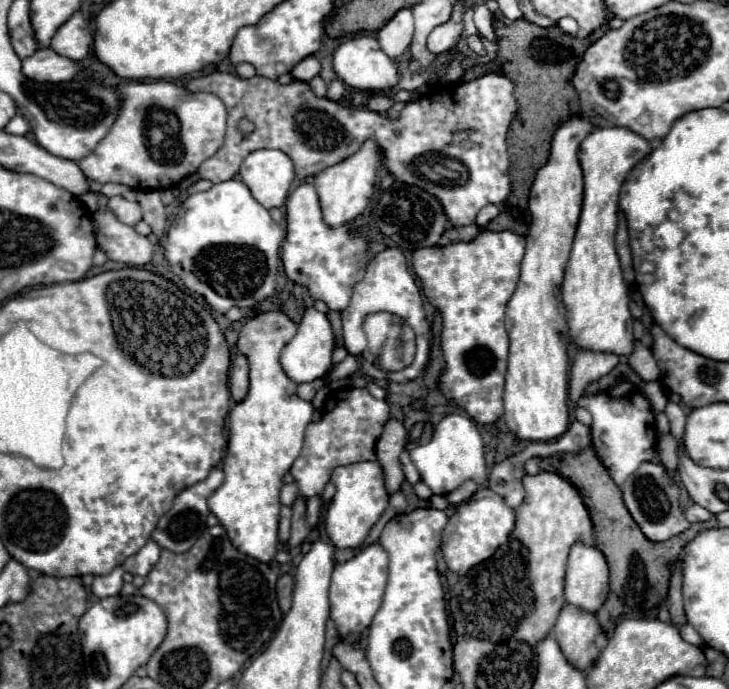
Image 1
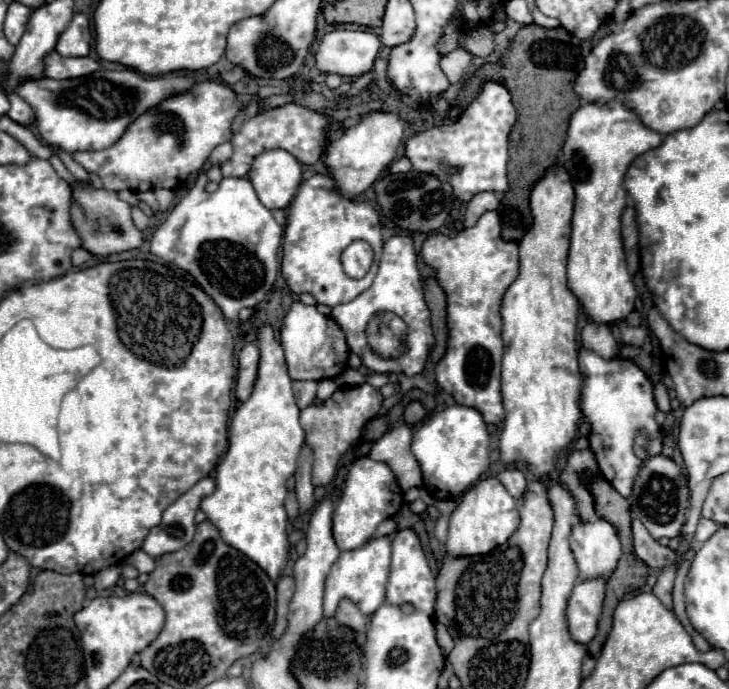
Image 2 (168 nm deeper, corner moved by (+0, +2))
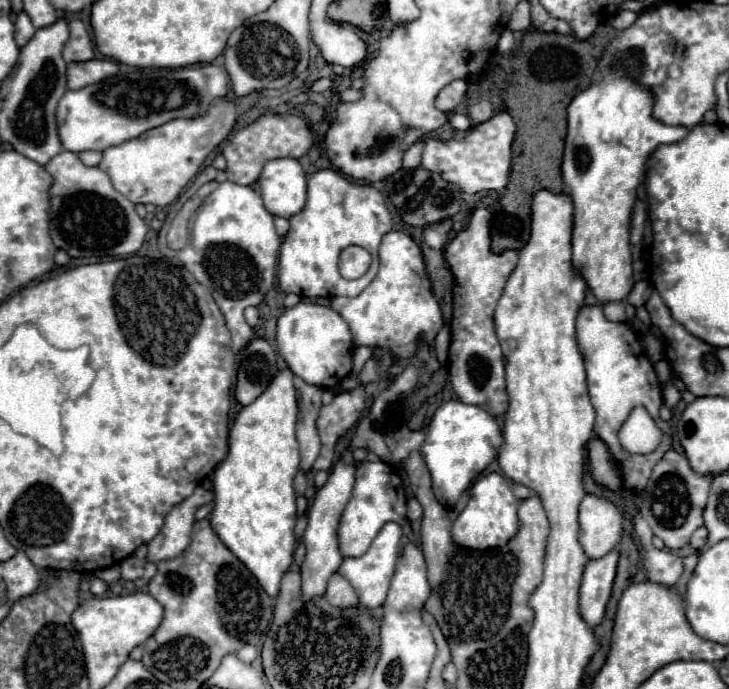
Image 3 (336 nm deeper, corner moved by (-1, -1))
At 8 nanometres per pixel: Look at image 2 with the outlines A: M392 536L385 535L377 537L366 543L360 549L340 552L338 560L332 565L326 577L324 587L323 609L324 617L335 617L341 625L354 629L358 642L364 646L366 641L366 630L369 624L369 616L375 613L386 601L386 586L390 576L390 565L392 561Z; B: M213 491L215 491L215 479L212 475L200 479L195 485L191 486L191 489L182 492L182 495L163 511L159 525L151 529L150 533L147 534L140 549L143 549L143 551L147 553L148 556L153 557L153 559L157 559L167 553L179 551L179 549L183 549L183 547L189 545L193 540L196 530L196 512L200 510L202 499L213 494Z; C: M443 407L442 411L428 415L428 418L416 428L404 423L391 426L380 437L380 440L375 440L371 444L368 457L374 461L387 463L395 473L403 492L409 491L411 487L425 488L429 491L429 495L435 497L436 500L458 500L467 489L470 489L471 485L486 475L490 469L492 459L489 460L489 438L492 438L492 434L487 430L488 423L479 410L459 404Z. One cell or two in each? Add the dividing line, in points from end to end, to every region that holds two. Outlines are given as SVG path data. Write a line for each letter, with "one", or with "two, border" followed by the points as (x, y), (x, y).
A: two, border (334, 616), (334, 610), (338, 602), (346, 596), (368, 617)
B: one
C: two, border (414, 428), (410, 450), (421, 469), (424, 487)

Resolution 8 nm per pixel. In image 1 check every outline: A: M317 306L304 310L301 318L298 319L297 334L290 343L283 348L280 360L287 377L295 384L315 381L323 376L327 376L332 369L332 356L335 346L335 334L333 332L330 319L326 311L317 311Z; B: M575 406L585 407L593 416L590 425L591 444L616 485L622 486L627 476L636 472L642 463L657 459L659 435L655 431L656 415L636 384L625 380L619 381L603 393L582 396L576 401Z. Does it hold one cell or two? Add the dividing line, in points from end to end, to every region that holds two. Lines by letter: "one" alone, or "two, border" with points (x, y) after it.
A: one
B: one

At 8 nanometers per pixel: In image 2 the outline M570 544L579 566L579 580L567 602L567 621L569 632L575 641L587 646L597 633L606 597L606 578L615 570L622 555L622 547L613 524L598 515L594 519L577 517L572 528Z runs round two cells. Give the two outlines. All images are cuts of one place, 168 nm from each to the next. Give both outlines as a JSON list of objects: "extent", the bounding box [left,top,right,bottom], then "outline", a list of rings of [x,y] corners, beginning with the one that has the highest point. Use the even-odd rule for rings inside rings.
[{"extent":[570,515,622,581],"outline":[[[598,515],[594,519],[577,517],[570,544],[579,566],[580,581],[584,578],[610,577],[622,555],[615,527]]]},{"extent":[567,578,606,646],"outline":[[[606,578],[578,580],[567,602],[569,632],[575,641],[587,646],[595,637],[606,597]]]}]

